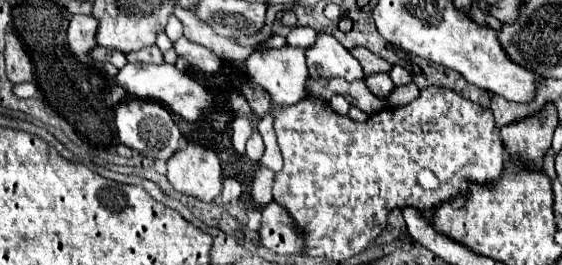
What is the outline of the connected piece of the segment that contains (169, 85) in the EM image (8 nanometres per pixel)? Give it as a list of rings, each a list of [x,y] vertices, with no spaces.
[[[127,63],[115,77],[117,85],[121,85],[125,91],[143,97],[143,99],[157,99],[163,105],[167,105],[173,113],[181,115],[187,121],[207,121],[215,131],[225,131],[229,125],[229,117],[223,113],[217,113],[213,107],[213,95],[209,91],[205,91],[197,81],[193,81],[191,77],[187,77],[185,73],[181,73],[175,65],[169,63]]]

